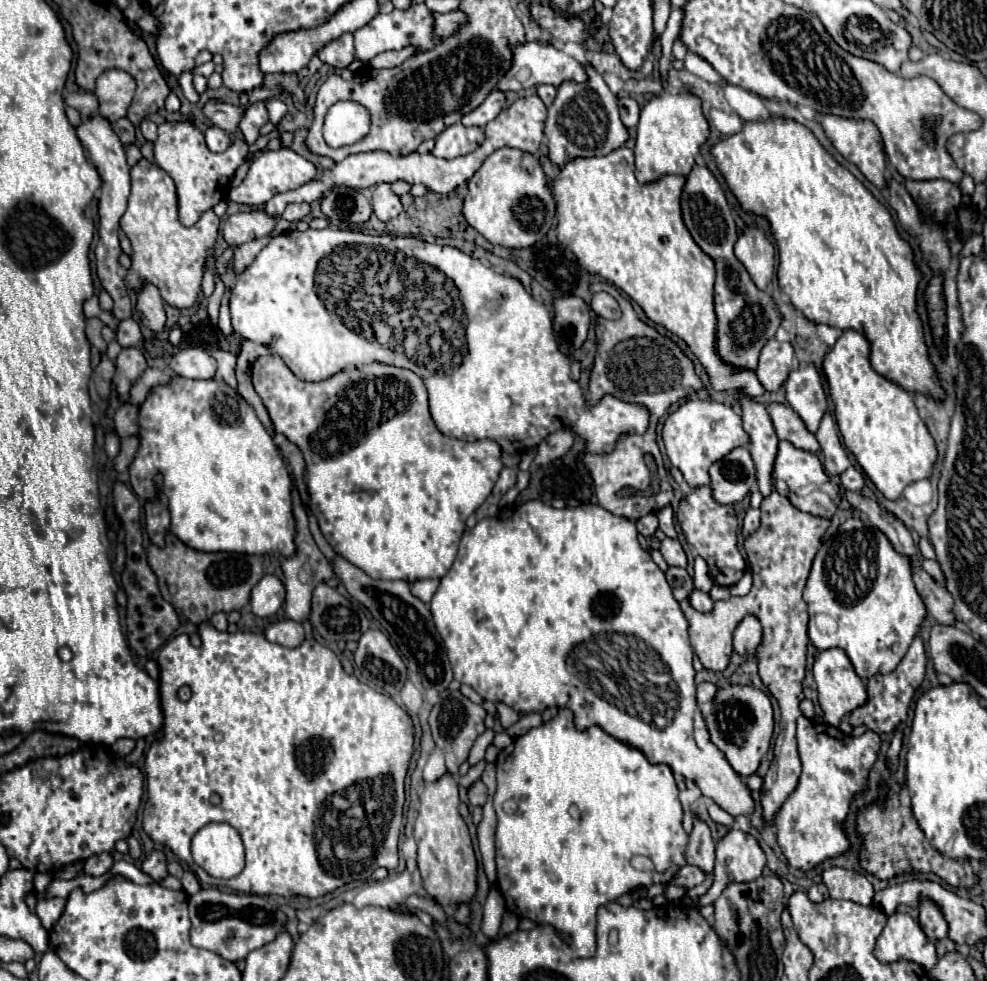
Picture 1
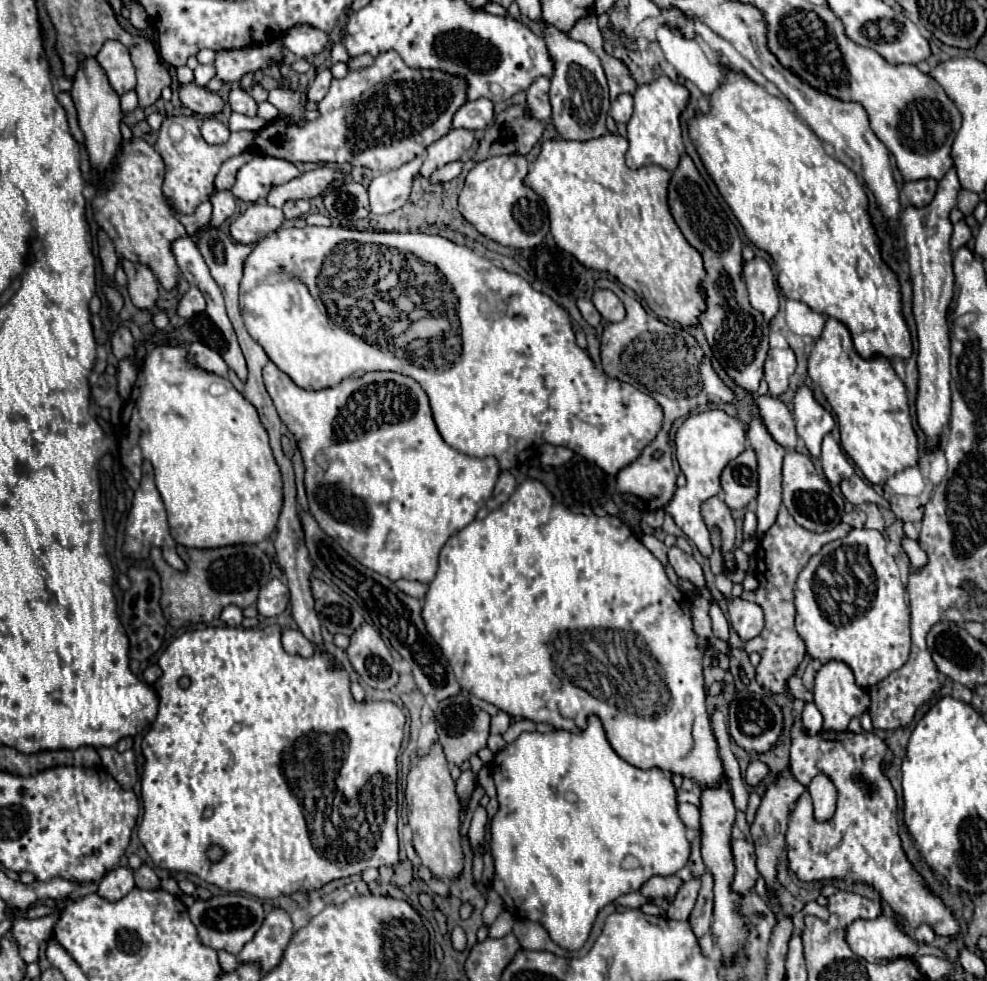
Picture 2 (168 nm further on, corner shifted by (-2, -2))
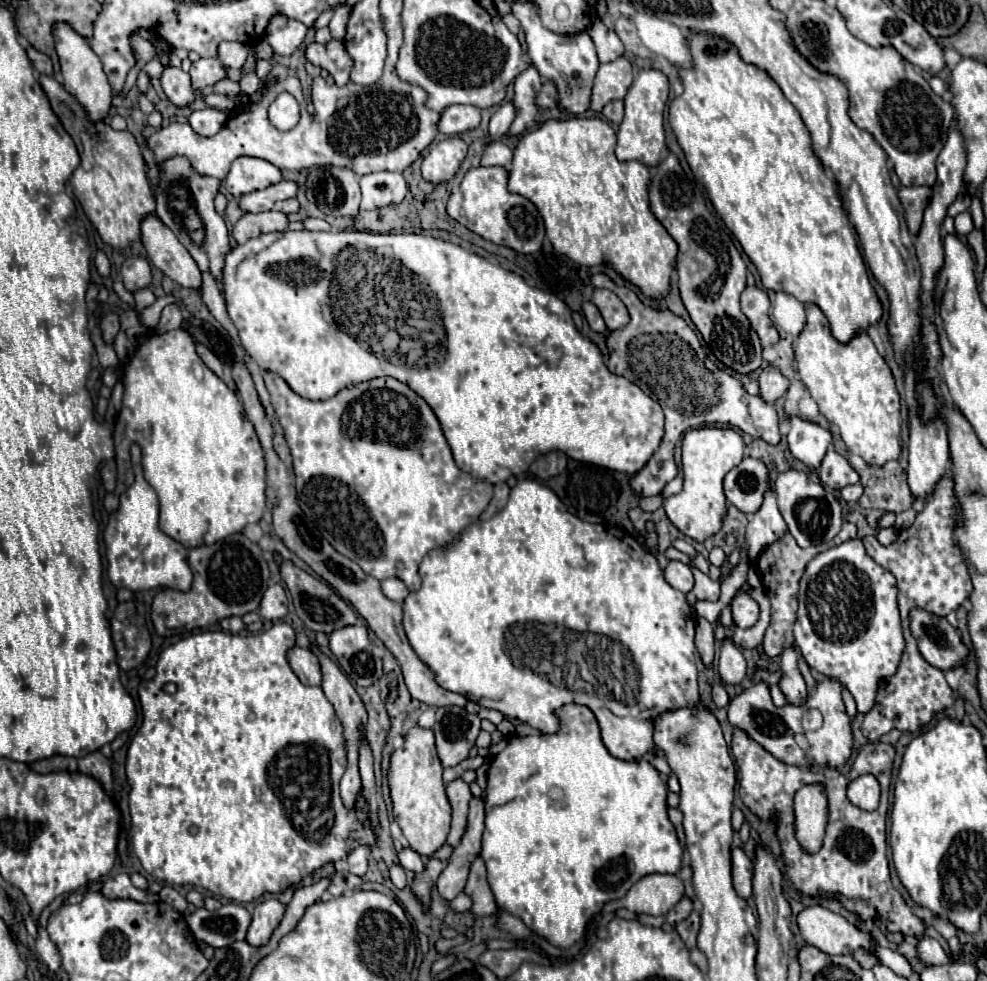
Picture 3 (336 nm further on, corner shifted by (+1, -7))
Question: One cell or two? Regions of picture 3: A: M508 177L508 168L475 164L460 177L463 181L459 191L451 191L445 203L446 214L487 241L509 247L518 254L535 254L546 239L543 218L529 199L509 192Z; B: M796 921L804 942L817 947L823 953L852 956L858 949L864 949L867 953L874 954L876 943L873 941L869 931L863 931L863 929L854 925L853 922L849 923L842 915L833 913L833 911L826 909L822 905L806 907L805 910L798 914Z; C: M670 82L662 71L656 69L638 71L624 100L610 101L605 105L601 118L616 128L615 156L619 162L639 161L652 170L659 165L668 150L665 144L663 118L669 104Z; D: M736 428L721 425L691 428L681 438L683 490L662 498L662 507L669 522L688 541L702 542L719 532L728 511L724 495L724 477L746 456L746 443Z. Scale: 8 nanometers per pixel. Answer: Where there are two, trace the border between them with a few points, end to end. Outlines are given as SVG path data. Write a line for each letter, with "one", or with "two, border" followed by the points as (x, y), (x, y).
A: one
B: one
C: two, border (624, 100), (622, 120), (616, 128)
D: one

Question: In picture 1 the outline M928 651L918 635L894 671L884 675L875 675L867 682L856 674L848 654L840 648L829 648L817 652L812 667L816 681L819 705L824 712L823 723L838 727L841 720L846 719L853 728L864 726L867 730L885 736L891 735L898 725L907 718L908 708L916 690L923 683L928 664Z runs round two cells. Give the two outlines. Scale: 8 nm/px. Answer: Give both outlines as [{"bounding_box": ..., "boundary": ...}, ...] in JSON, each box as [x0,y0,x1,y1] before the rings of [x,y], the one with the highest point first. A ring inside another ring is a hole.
[{"bounding_box":[845,635,928,737],"boundary":[[[918,635],[912,641],[904,658],[902,658],[902,661],[894,671],[884,675],[875,675],[867,680],[866,703],[847,714],[845,719],[848,724],[853,726],[853,728],[864,726],[867,730],[876,732],[876,734],[883,737],[885,736],[884,732],[888,732],[888,735],[893,734],[898,725],[907,719],[908,708],[914,698],[914,692],[925,679],[928,661],[928,651],[925,650],[923,641]]]},{"bounding_box":[812,648,867,727],"boundary":[[[829,648],[817,652],[812,667],[814,681],[816,681],[819,705],[824,712],[823,723],[838,727],[841,720],[856,707],[864,705],[867,700],[867,685],[856,674],[848,654],[840,648]]]}]

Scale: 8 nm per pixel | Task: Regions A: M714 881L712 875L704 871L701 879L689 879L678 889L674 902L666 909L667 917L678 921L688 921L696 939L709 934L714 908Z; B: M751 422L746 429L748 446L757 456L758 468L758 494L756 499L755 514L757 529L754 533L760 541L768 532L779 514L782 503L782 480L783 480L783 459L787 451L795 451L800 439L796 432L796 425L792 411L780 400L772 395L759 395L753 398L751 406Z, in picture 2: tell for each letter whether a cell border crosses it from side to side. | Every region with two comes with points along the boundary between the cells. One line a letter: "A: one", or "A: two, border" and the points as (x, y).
A: two, border (701, 879), (695, 903), (687, 920)
B: two, border (752, 405), (757, 409), (757, 416), (765, 429), (787, 450)

